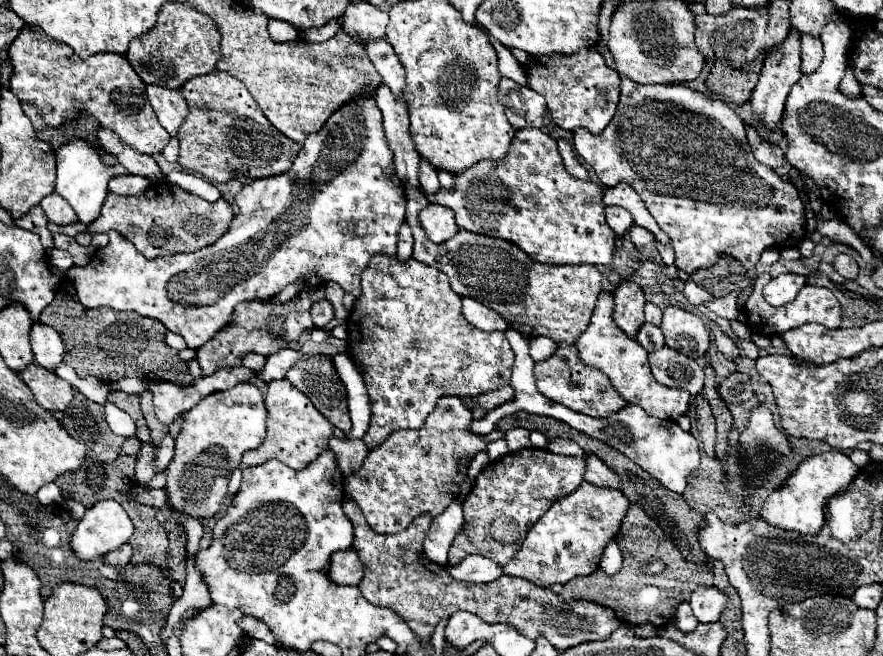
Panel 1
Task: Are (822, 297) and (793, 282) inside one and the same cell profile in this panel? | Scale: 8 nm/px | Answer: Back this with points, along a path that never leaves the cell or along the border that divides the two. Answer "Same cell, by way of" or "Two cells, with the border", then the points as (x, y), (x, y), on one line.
Two cells, with the border (772, 278), (770, 283), (764, 288), (764, 298), (768, 304), (775, 307), (782, 307), (793, 302), (798, 292), (808, 282)

